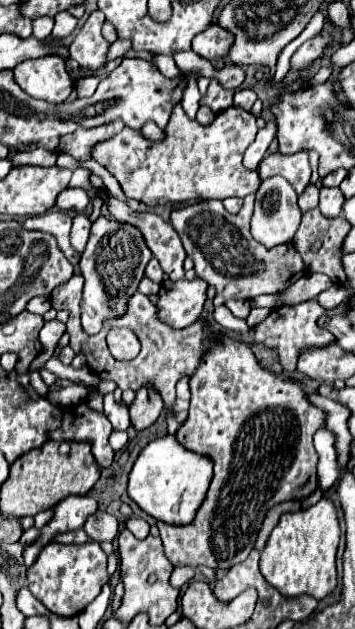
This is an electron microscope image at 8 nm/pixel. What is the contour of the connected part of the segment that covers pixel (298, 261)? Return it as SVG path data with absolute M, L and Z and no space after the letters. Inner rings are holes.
M254 193L248 195L244 199L244 207L236 215L228 213L222 201L202 201L184 209L176 209L170 215L170 223L180 235L188 257L194 259L196 275L216 287L214 305L224 305L228 299L250 301L264 293L282 293L294 275L306 273L304 261L292 243L266 249L250 235L250 213L254 207L254 197Z

